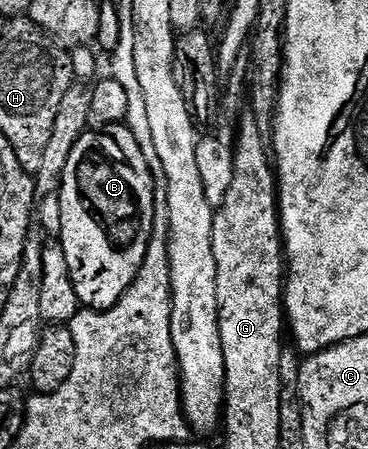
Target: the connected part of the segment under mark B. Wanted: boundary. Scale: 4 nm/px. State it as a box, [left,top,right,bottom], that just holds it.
[57,125,155,311]

